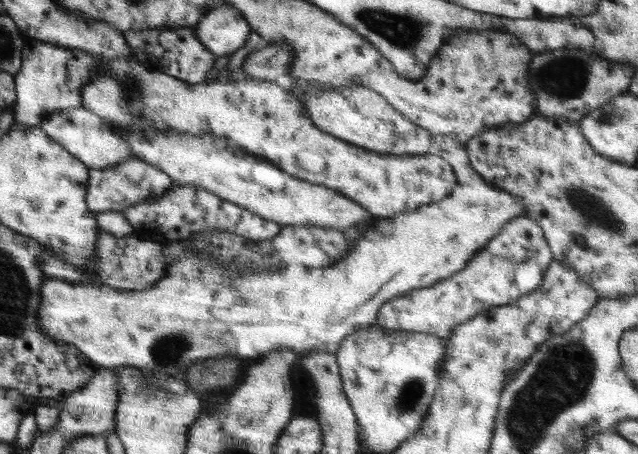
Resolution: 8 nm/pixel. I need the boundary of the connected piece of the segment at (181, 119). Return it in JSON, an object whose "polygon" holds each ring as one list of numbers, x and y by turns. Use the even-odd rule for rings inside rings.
{"polygon":[[102,55,96,57,101,67,83,84,81,106,121,128,141,116,159,130,171,128,195,135,211,132,290,176,341,191,375,218,389,218,421,205,434,204,446,198,456,186,453,168,441,156,374,152,322,132,310,120,305,106,275,82,237,75,211,83,190,84,151,69,132,56,112,60],[300,152,318,152,324,160,324,170,304,170,298,162]]}

